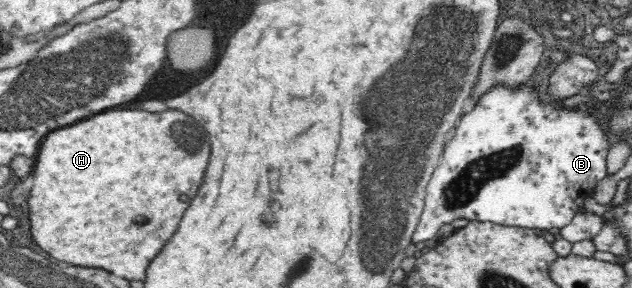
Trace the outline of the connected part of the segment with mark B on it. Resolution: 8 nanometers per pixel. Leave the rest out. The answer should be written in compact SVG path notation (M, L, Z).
M528 82L514 87L506 85L494 85L488 92L485 92L477 103L459 119L448 142L445 145L446 150L443 152L441 161L433 170L433 175L429 180L427 191L425 194L425 203L423 211L418 221L417 227L411 236L411 242L418 244L418 242L425 242L436 237L436 233L442 224L450 224L458 218L466 218L469 221L477 222L494 222L502 226L518 227L540 230L550 230L550 228L562 228L578 213L583 212L583 200L587 196L591 196L594 192L596 184L599 180L607 176L606 159L610 146L610 136L608 136L608 129L606 129L603 118L596 116L590 110L581 109L562 109L554 106L554 102L542 103L538 99L538 88L533 85L528 85Z

